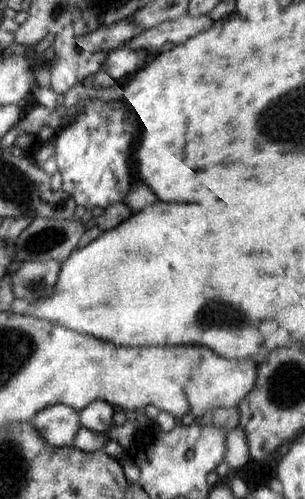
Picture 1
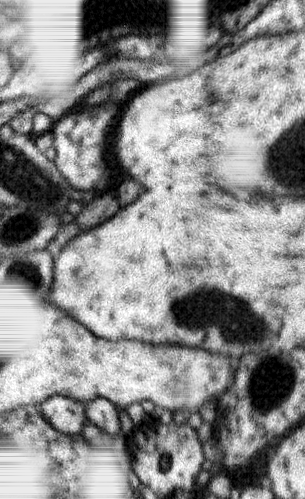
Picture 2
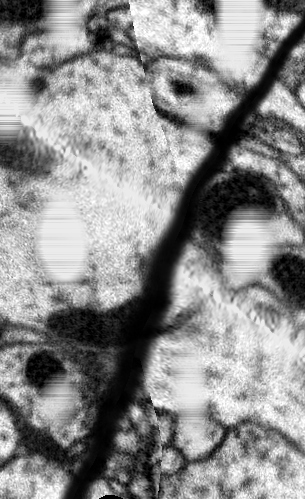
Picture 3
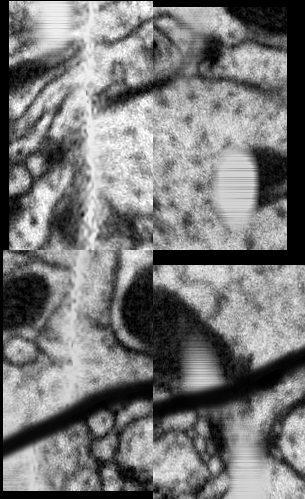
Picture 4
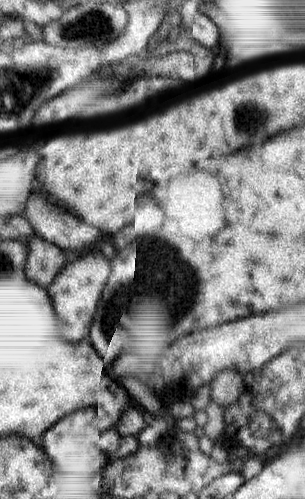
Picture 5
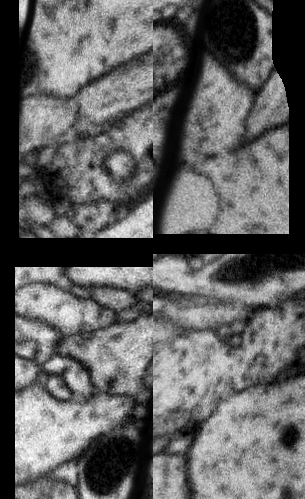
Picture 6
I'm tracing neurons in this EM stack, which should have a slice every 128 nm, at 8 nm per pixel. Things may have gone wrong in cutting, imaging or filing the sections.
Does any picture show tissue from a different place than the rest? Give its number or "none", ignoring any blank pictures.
none

